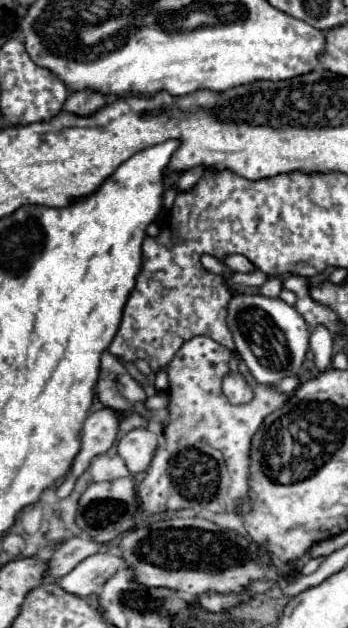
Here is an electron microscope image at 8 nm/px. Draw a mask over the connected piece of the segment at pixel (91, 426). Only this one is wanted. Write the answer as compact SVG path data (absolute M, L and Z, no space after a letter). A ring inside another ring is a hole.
M100 409L92 415L88 415L88 419L82 425L82 449L74 459L70 475L58 487L58 491L56 491L58 497L68 497L74 489L74 479L78 479L84 473L84 469L90 465L92 457L106 453L114 445L116 433L118 433L118 423L120 423L120 419L114 409Z

